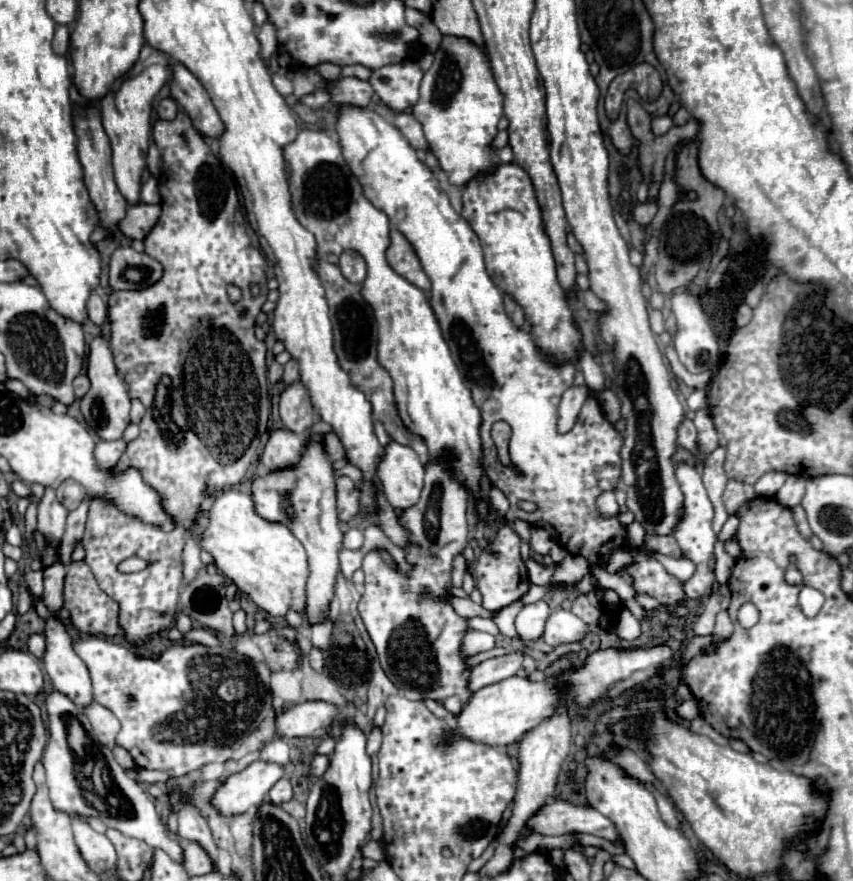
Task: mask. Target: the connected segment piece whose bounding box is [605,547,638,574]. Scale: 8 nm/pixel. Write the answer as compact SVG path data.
M624 547L616 550L610 557L605 570L611 574L617 573L623 566L632 561L638 552L637 548Z

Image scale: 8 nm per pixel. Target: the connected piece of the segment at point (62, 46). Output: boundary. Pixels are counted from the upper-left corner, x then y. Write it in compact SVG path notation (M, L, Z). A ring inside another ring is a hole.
M58 25L56 27L56 33L54 33L54 39L52 39L52 47L58 55L66 55L68 51L68 41L70 41L70 31L66 25Z

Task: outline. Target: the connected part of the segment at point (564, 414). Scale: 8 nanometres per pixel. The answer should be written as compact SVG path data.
M572 385L570 389L566 389L560 401L560 411L558 411L558 431L560 433L566 433L572 429L582 409L582 403L586 401L588 395L590 395L590 389L586 385L580 385L580 387Z

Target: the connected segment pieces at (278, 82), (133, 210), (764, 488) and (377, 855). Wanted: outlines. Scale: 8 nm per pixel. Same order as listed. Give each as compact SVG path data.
M274 73L274 75L272 75L272 83L274 83L276 91L278 91L280 95L284 95L284 97L286 97L286 93L294 91L294 87L292 87L292 81L290 81L288 77L280 75L280 73Z
M138 203L138 205L130 205L126 211L126 217L120 221L118 229L130 237L130 239L144 239L150 229L156 225L160 217L160 205L146 205L146 203Z
M782 471L766 473L764 477L760 477L760 479L756 481L754 489L756 489L756 493L758 493L758 495L774 495L774 493L784 485L786 477L788 477L788 475L786 475L786 473L782 473Z
M369 841L362 849L363 858L370 858L375 861L380 861L385 859L385 847L380 841Z

